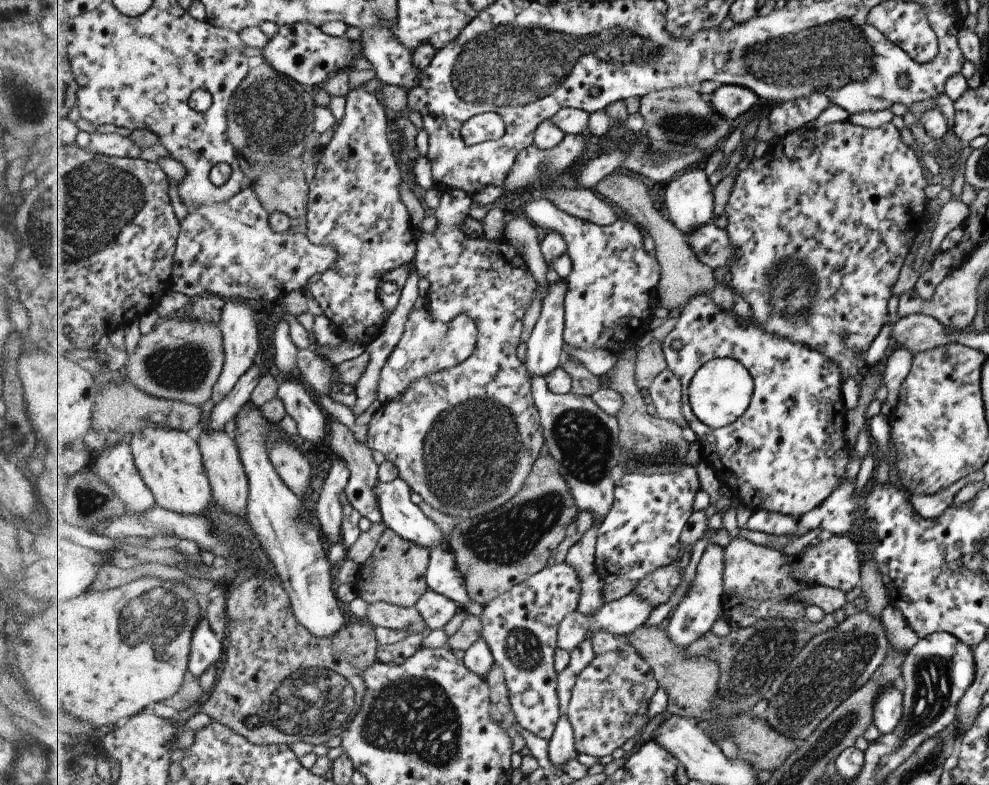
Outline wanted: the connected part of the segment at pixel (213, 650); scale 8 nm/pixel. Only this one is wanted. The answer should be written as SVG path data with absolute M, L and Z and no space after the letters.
M206 617L202 618L194 634L190 672L193 678L197 676L197 680L200 680L201 676L205 676L211 668L215 668L214 664L225 654L226 642L219 639Z

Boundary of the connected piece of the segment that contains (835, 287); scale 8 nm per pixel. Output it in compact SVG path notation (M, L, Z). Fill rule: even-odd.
M848 121L842 122L833 122L831 124L825 124L825 126L821 126L821 128L817 129L809 129L805 133L801 131L791 132L787 134L785 137L776 138L774 141L770 143L767 153L757 160L751 160L747 168L739 169L739 174L737 174L737 180L735 180L735 186L733 186L733 192L731 192L731 198L729 200L729 204L726 207L727 213L727 232L729 232L729 236L731 236L731 244L737 248L737 262L735 262L735 268L717 268L715 269L715 278L719 281L719 284L727 284L731 286L733 292L738 292L742 298L747 300L746 302L749 304L751 311L751 318L753 318L753 322L758 324L758 328L766 329L767 333L774 333L777 337L788 339L793 343L802 343L805 344L808 348L816 349L816 352L823 353L825 356L829 357L831 361L834 362L835 365L838 366L839 370L841 370L842 380L847 381L848 379L853 379L857 374L859 374L859 368L863 368L865 364L863 364L863 360L857 360L857 352L865 352L869 348L869 344L871 344L871 340L877 336L877 332L880 332L880 329L887 323L889 319L887 313L887 301L892 296L891 289L893 285L897 281L898 272L905 260L905 256L907 252L909 252L909 248L913 242L913 239L918 234L920 227L924 221L925 213L927 212L926 206L926 198L923 193L923 189L926 187L926 176L922 172L922 168L918 162L919 158L915 157L914 150L911 147L906 146L899 137L898 130L893 127L893 124L883 124L883 126L879 126L879 128L875 128L874 130L870 130L867 128L862 128L861 126L853 126ZM844 331L846 335L842 337L840 333Z

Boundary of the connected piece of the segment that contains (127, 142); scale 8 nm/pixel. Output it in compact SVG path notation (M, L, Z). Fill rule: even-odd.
M94 133L88 137L87 142L83 143L87 151L116 158L137 158L142 151L129 137L125 138L116 133L107 135Z

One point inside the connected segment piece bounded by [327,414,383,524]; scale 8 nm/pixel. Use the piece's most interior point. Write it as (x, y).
(364, 478)

